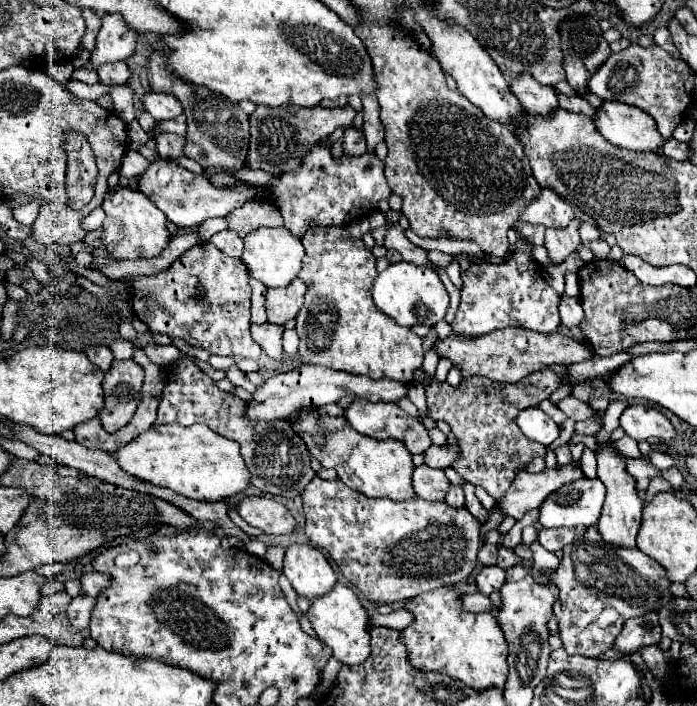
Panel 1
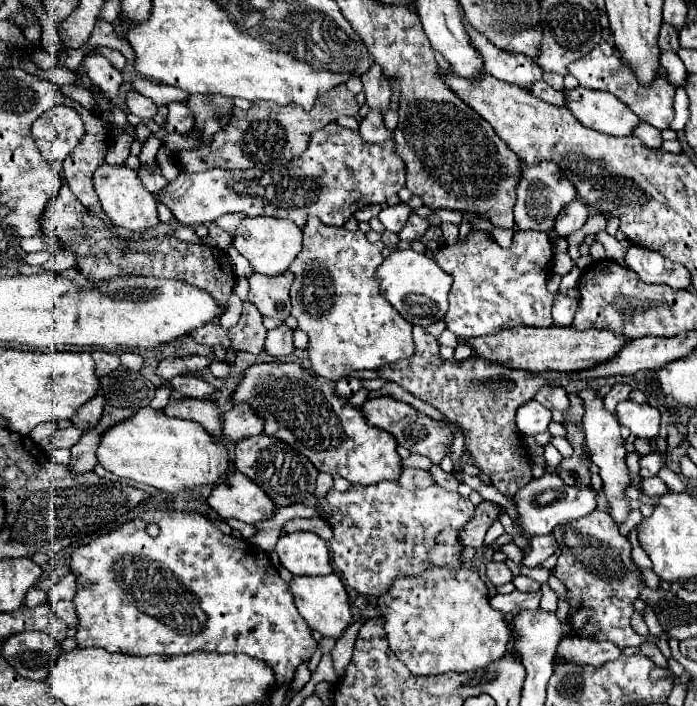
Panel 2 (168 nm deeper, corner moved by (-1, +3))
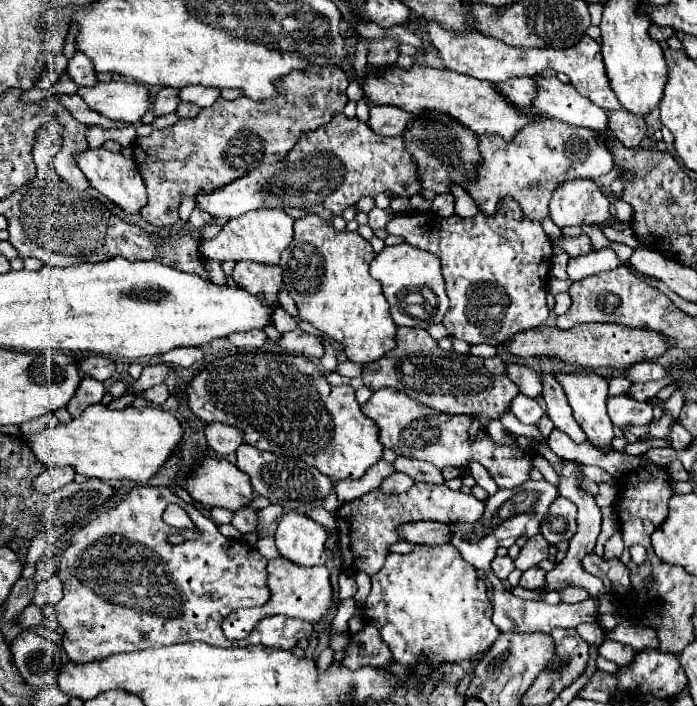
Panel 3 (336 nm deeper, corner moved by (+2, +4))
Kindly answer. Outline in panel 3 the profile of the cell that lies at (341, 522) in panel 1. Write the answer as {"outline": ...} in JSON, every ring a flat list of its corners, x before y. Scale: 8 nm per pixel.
{"outline":[[413,484,403,494,383,494,381,490,373,490,353,502,343,504,337,510,337,532,339,532,339,550,343,568,349,574,357,570,367,572,369,576,381,570,389,546,399,542,397,528,407,522,419,520,439,520,439,522,465,522,465,520,479,520,485,512,485,502,477,500,473,494,463,494,459,490,449,490,447,486,439,484]]}

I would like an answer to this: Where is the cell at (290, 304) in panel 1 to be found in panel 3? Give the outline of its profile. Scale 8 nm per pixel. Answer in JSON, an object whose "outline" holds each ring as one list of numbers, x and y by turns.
{"outline":[[241,260,235,264,231,276,245,290,249,290,253,294,257,294,257,292,265,294,265,298,269,298,269,302,273,302,277,298,277,292,281,286,281,268,279,266,265,266,259,262]]}

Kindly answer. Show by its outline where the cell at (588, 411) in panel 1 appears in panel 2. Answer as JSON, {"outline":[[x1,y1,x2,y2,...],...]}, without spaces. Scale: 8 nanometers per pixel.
{"outline":[[544,387,536,393,534,399,540,401,544,407,558,409,562,413,570,409,570,399,568,399,568,393,564,387]]}

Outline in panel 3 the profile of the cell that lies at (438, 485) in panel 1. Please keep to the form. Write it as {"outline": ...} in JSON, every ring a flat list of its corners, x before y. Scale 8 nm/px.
{"outline":[[393,472,389,474,389,478,385,478,379,486,379,490,383,494,401,494,405,490,409,490,413,486,413,478,409,478,407,474,401,474,401,472]]}

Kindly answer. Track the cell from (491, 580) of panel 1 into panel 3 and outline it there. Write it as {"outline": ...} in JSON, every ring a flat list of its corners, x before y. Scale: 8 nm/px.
{"outline":[[497,556,497,558,493,560,493,564,491,564,491,566,493,566,495,576,497,576,499,580,503,580,503,582,505,582,505,580,507,580,507,576,515,570,515,564,513,564,513,560,511,560,509,556,503,556,503,558,501,558,501,556]]}

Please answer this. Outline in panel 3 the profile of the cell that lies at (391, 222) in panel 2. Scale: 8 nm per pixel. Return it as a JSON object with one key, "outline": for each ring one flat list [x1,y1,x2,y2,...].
{"outline":[[503,198,497,204,495,214,477,212,473,218,461,218,457,214,449,218,441,218,433,212,411,212,393,216,387,224,387,232,401,236,407,244,417,246,421,250,433,252,441,260,441,272,445,278,445,290,451,300,451,306,443,318,445,328,451,332,453,338,459,338,467,344,493,344,499,346,505,340,513,338,517,332,525,332,529,328,541,326,547,316,549,308,545,304,547,294,547,272,551,266,553,244,543,232,539,222,529,220,521,206,513,202,513,198]]}

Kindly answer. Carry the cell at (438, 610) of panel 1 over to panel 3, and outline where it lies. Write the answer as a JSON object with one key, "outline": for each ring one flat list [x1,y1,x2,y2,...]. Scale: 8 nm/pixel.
{"outline":[[451,544,415,546,415,550,409,554,389,554,385,566,377,574,373,574,371,592,365,600,365,622,379,630,393,658,407,666,413,666,421,652,427,654,429,662,443,664,469,660,477,652,489,650,501,634,491,622,491,614,493,606,487,598,485,582]]}

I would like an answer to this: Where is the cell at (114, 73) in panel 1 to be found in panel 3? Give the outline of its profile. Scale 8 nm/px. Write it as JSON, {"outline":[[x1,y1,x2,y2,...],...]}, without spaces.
{"outline":[[75,52,73,58,69,60,69,64,67,64,67,74,69,74,69,78,71,78,77,86,93,86,93,84,97,84,93,64,91,64,89,58,87,58,85,54,81,54,81,52]]}

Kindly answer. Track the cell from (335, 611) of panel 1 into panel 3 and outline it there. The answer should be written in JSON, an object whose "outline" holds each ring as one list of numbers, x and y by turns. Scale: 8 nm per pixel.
{"outline":[[283,556,273,558,267,562,267,586,271,592,271,598,265,604,267,616,285,614,307,622,321,622,331,612,333,588,329,582,329,570,325,566,303,568,303,566,295,566]]}

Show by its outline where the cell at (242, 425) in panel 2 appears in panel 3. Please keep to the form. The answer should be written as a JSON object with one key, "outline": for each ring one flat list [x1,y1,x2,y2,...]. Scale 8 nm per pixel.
{"outline":[[219,422,205,426,205,438,207,444,221,456,233,454,243,444,243,434,237,428]]}

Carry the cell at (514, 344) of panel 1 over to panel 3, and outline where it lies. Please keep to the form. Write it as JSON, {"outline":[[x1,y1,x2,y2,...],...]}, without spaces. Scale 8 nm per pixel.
{"outline":[[577,324,569,330,539,326,533,330,525,330,525,332,515,334,503,346,515,356,523,356,523,358,555,356,559,360,579,364,579,366,591,368,591,370,597,370,597,368,625,370,635,362,655,360,671,348,669,338,665,338,663,334,657,334,655,330,629,328,629,326,621,326,621,324]]}

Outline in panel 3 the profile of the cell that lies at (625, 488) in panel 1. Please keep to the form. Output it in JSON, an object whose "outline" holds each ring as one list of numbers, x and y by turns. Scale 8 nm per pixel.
{"outline":[[557,372,555,374,557,382,563,386,565,396,569,406,573,408,573,418,577,420,577,424,581,426,581,430,587,434,587,440,599,448,611,450,611,440,613,440,613,424,607,416,607,408,605,402,609,398,607,394,607,378,595,374,595,372]]}

